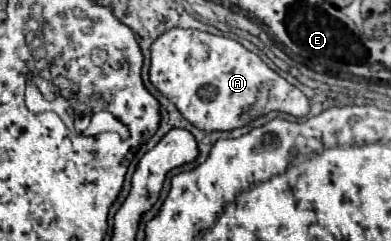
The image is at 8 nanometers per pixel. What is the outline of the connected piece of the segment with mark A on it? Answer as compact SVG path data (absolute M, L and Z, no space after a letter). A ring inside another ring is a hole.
M174 27L162 33L150 45L150 81L164 97L176 105L186 121L202 131L232 131L270 111L284 111L294 117L306 117L310 111L308 97L276 71L272 71L256 53L248 51L230 37L204 33L198 29Z

